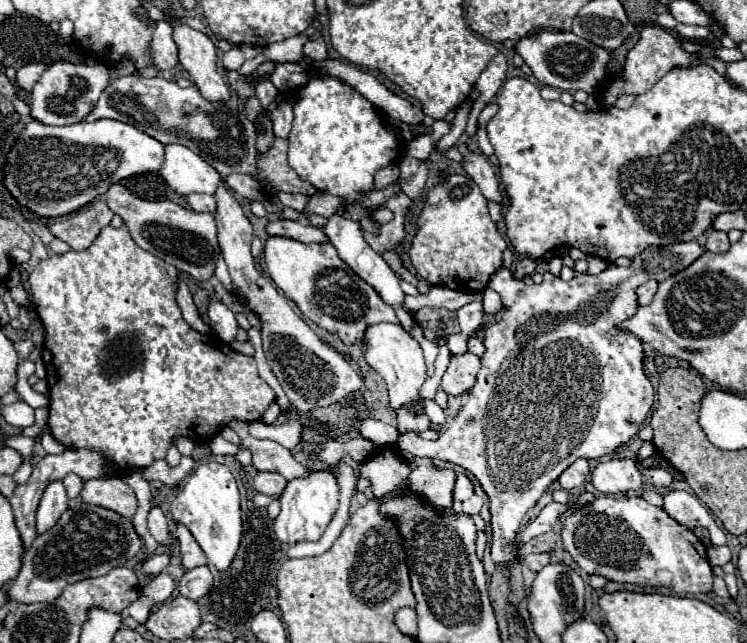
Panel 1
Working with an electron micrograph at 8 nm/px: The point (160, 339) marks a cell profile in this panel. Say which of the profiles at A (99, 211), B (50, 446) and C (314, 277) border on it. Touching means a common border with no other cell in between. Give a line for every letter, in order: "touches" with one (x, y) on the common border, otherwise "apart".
A: touches (92, 242)
B: touches (58, 440)
C: apart

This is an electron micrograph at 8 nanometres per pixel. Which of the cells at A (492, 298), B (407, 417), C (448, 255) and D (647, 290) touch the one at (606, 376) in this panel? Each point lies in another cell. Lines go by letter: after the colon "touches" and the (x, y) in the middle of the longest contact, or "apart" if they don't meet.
A: touches (498, 295)
B: touches (407, 431)
C: touches (492, 275)
D: touches (641, 285)

